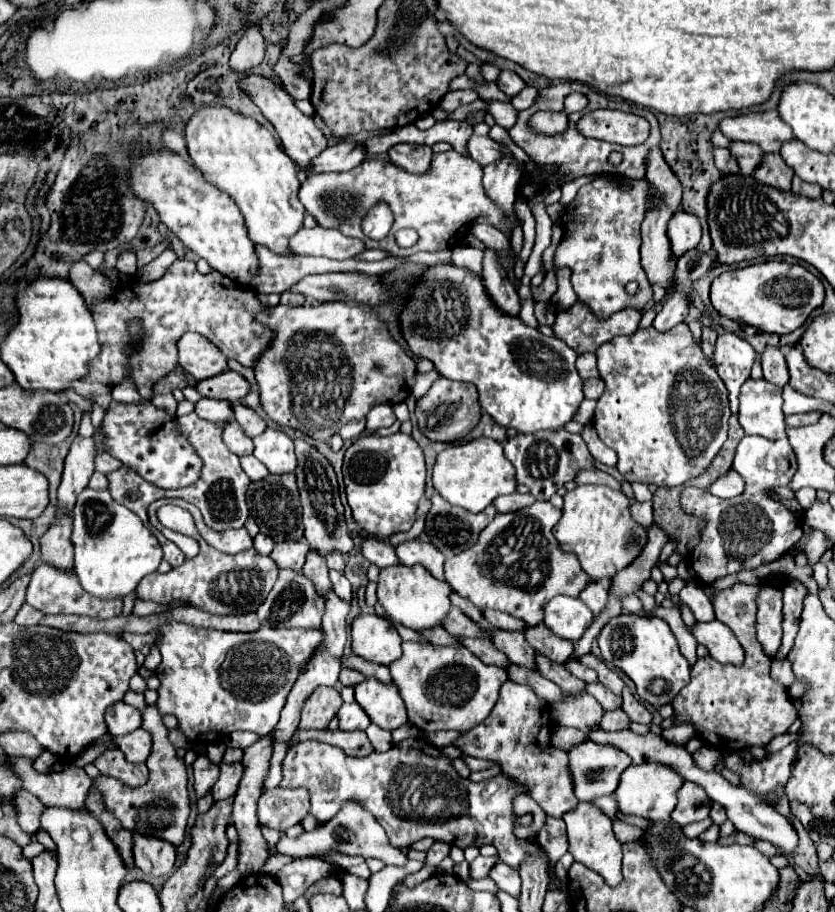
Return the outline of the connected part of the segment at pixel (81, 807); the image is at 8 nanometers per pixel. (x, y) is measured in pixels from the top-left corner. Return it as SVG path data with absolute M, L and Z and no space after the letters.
M25 757L11 759L19 763L19 771L23 771L27 779L25 789L39 797L47 807L67 807L77 813L87 811L85 799L91 787L91 779L83 767L67 763L59 773L35 773L31 769L31 759Z

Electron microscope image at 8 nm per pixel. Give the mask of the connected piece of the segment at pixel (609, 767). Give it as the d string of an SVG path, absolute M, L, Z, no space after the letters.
M585 739L583 743L567 749L567 757L569 757L569 773L575 787L575 797L579 801L593 801L597 797L613 795L619 783L619 775L631 765L631 759L619 747L601 745L591 739Z

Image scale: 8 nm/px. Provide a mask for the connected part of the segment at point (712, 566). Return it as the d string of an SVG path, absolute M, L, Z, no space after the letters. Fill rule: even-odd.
M755 435L743 437L741 443L737 445L737 455L735 455L733 467L745 481L745 491L739 497L719 499L719 497L707 495L705 491L693 489L693 487L687 487L681 493L683 509L689 509L691 513L695 513L695 505L701 505L701 513L707 517L705 537L701 539L701 543L697 545L697 549L693 553L693 567L697 567L697 577L705 585L713 583L717 577L725 577L727 573L735 573L741 569L755 569L759 565L767 565L769 561L775 561L777 557L781 557L783 553L787 553L791 549L789 545L795 547L795 543L803 535L801 521L795 521L793 515L783 505L765 497L765 491L769 487L787 484L789 486L797 471L797 457L787 439L771 443L771 441L767 441L763 437L755 437ZM789 533L793 533L795 537L789 539Z

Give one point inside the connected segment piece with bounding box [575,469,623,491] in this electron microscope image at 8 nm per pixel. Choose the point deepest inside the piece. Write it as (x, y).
(596, 477)

